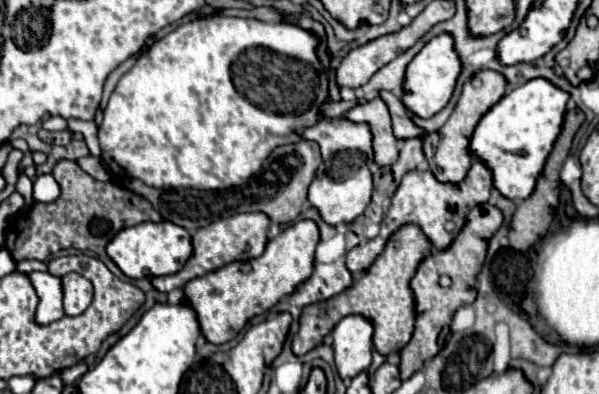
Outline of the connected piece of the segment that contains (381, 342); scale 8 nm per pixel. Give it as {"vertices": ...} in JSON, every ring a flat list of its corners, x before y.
{"vertices":[[418,225,400,227,390,239,380,257,370,265,370,269,360,277,350,289,330,297,328,301,318,301,304,307,300,315,300,329,292,339,294,355,304,355,314,349,322,339,334,329,334,325,346,315,364,315,374,325,374,347,382,355,398,353,410,341,414,331,414,295,410,289,410,279,414,277,420,261,432,253,430,239,422,233]]}

